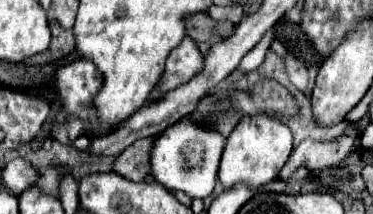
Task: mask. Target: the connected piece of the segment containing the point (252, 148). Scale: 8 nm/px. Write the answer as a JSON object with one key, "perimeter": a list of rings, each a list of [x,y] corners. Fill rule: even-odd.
{"perimeter":[[[260,114],[258,118],[244,118],[226,140],[218,168],[218,180],[222,182],[224,190],[234,188],[236,184],[246,184],[252,190],[262,188],[278,178],[290,154],[292,154],[292,134],[280,118],[272,118],[268,114]]]}

